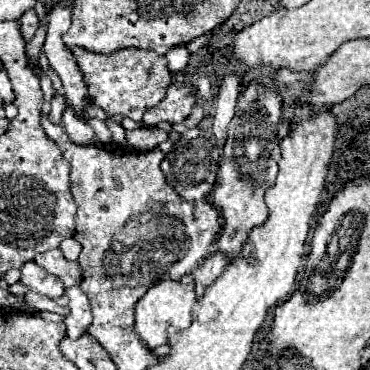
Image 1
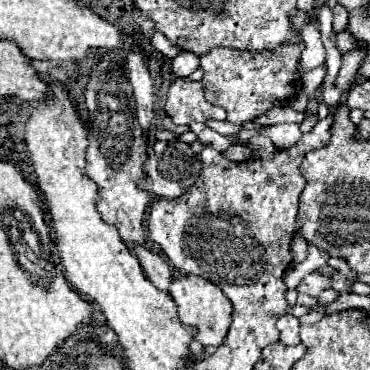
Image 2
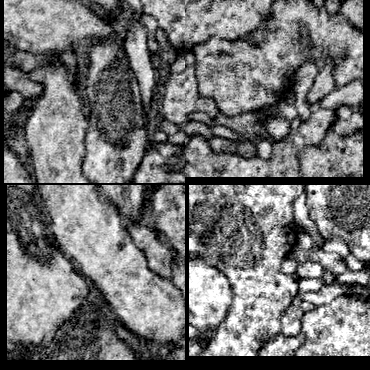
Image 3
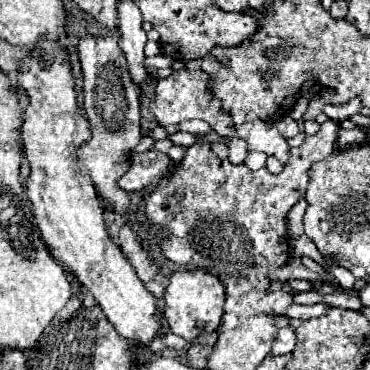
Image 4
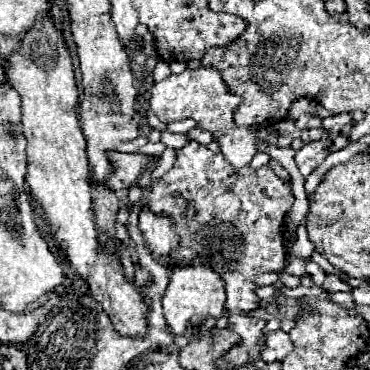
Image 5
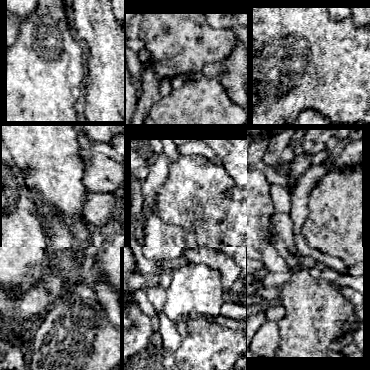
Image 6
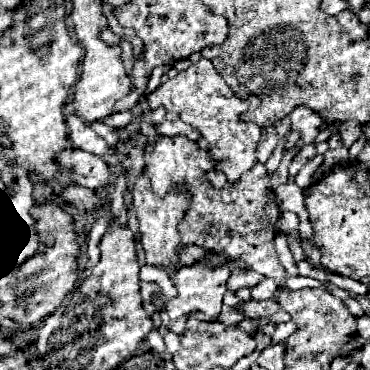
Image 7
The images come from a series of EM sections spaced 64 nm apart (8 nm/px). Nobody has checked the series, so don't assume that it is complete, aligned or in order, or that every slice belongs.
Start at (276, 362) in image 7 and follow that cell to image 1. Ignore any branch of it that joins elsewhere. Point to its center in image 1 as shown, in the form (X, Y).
(76, 323)

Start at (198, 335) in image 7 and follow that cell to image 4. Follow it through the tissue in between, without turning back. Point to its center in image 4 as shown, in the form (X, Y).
(199, 355)

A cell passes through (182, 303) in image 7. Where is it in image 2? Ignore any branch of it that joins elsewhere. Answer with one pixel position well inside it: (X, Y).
(201, 305)

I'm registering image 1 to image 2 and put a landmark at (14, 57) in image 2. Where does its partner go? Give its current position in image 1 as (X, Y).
(355, 57)

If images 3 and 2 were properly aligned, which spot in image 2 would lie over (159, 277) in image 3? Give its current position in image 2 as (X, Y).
(152, 287)

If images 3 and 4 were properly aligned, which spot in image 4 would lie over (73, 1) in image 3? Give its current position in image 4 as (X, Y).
(70, 3)

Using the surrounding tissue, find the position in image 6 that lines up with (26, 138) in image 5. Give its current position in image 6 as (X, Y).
(28, 140)

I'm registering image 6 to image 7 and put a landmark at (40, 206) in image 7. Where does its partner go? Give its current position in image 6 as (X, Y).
(42, 208)

